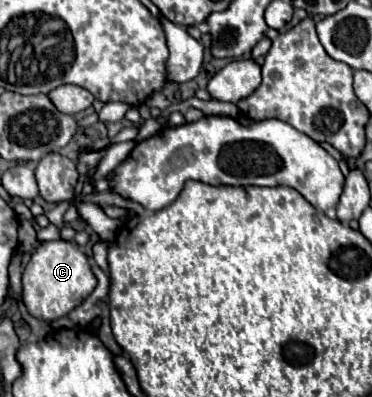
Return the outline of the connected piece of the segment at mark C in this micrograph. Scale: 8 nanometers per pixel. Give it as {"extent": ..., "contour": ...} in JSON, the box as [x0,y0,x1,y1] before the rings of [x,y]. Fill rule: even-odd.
{"extent":[22,238,96,322],"contour":[[[58,238],[52,242],[42,242],[34,250],[22,274],[22,286],[24,286],[24,304],[28,312],[44,322],[50,322],[62,318],[72,308],[80,306],[80,302],[84,302],[84,298],[88,298],[96,288],[96,276],[90,268],[88,256],[80,250],[80,246],[76,242]]]}

